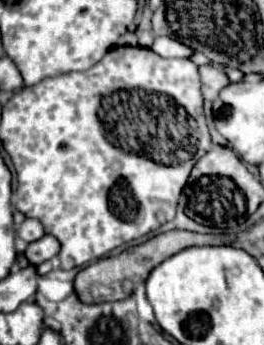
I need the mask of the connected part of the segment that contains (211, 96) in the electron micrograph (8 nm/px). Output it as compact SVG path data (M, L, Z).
M213 64L199 66L199 76L201 76L201 94L205 100L215 100L219 88L229 84L229 78Z

